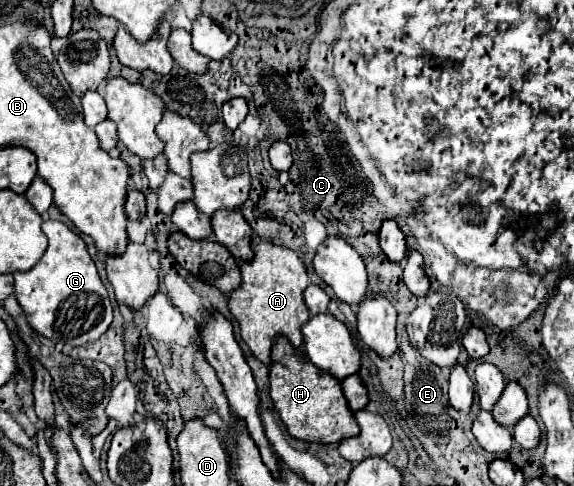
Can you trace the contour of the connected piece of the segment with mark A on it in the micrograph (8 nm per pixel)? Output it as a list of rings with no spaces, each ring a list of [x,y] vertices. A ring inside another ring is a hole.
[[[252,240],[252,250],[254,258],[240,262],[242,284],[230,292],[228,310],[238,320],[242,340],[250,346],[252,354],[260,362],[268,364],[270,348],[278,334],[286,336],[296,348],[302,344],[300,326],[310,318],[310,312],[302,298],[302,292],[308,286],[308,274],[298,254],[286,246],[276,246],[270,240]]]

